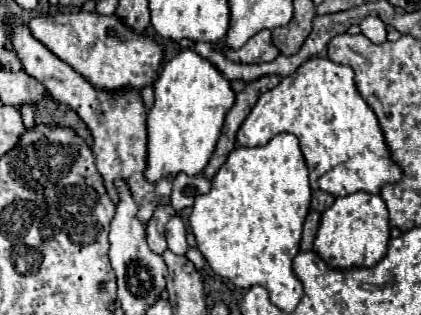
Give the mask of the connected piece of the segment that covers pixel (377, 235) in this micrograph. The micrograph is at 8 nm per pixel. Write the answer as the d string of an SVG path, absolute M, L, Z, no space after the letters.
M356 192L336 202L322 214L320 228L314 238L314 252L334 270L352 270L352 268L372 268L388 248L390 226L388 210L380 196Z

